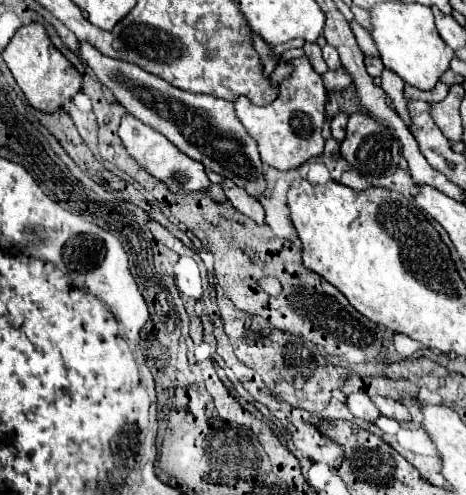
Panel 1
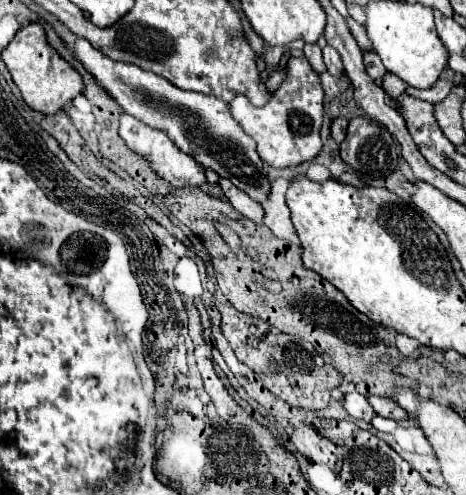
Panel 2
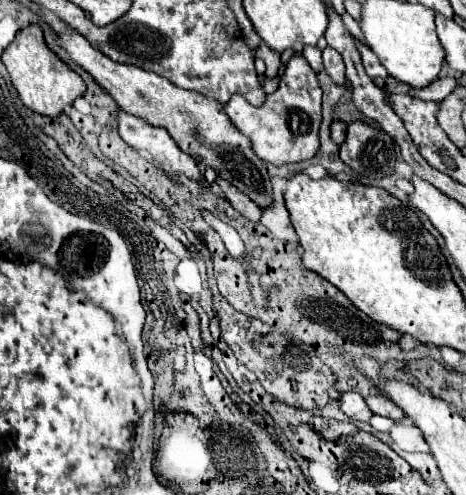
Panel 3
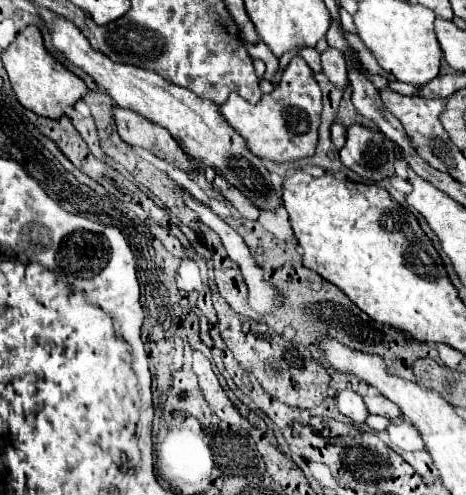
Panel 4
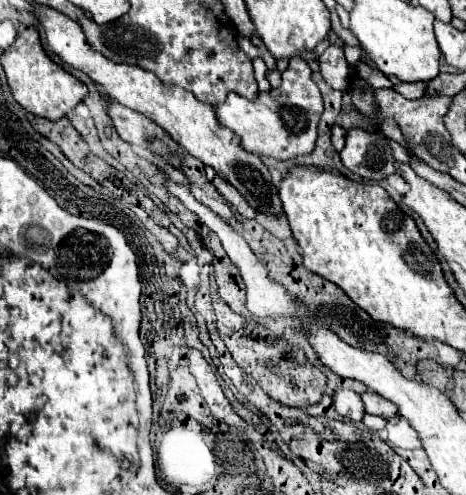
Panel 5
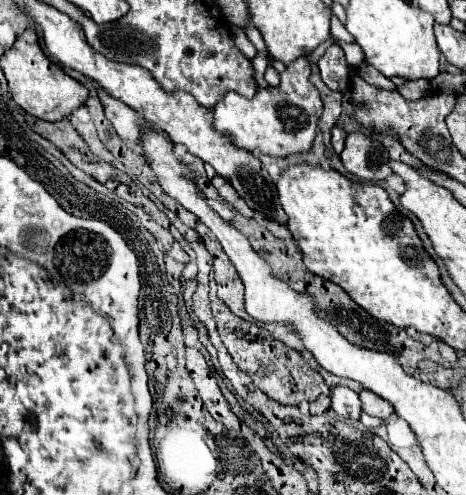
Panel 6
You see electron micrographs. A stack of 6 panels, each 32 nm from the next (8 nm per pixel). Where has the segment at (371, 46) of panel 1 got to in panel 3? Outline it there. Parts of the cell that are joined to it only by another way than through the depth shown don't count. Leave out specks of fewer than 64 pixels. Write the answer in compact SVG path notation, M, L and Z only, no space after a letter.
M344 14L342 16L342 20L344 20L344 26L348 28L348 32L354 36L354 38L358 38L362 44L366 44L366 40L364 40L364 34L362 34L362 30L360 30L360 26L358 26L358 22L350 16L350 14Z

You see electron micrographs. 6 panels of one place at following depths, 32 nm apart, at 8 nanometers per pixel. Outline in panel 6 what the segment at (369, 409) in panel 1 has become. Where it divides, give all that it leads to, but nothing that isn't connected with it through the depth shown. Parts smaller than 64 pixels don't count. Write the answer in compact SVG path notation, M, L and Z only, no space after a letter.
M336 386L336 388L332 388L330 398L332 398L332 408L338 416L348 418L348 420L358 420L360 418L362 404L360 404L360 398L354 390L344 388L344 386Z

